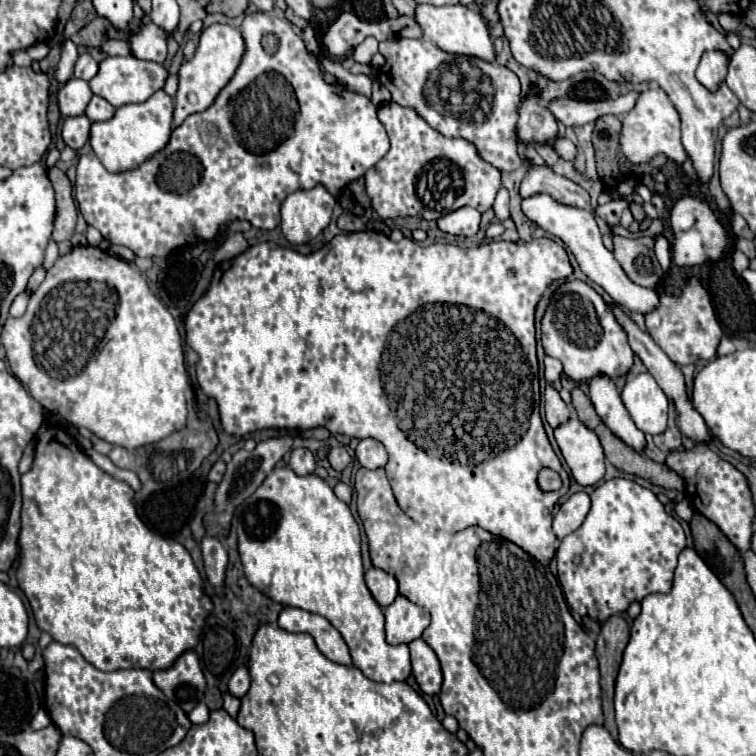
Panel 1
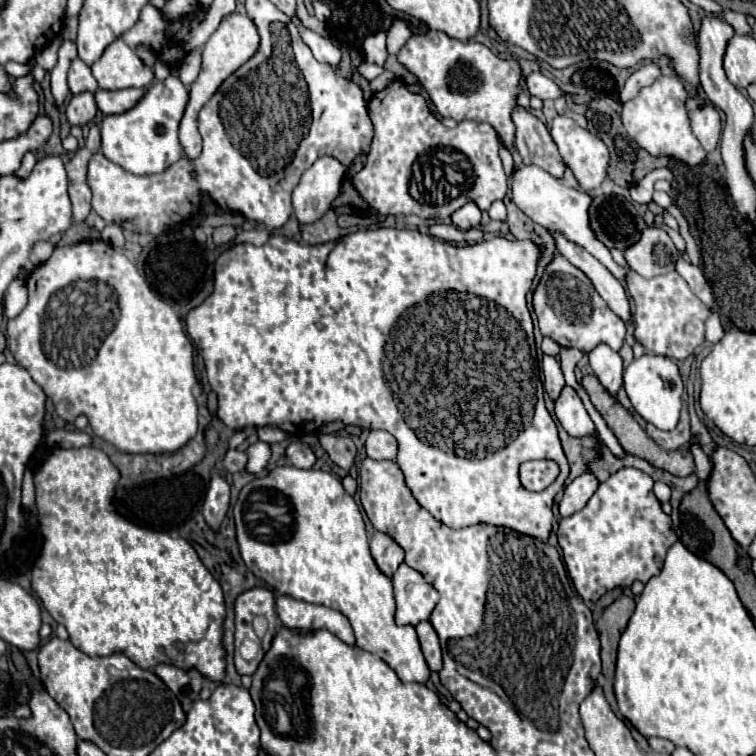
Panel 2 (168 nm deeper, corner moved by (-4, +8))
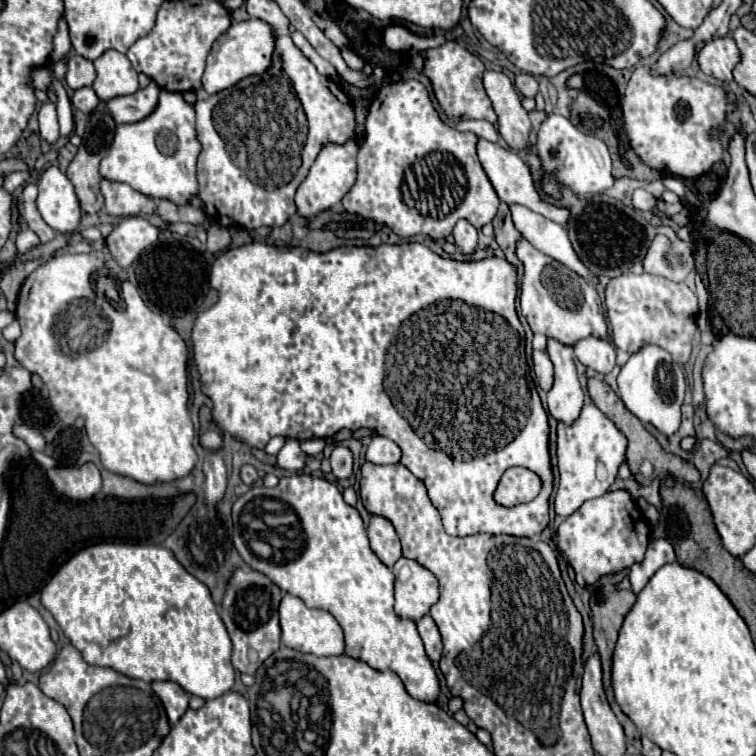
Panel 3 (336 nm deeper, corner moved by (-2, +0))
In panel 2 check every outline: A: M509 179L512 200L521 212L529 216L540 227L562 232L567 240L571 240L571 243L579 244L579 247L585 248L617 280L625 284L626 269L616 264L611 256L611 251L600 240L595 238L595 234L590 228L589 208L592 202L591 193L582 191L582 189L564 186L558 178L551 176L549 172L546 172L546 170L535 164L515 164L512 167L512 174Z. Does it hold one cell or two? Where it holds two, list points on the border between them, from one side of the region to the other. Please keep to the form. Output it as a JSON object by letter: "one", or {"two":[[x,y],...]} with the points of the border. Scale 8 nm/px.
{"A":"one"}

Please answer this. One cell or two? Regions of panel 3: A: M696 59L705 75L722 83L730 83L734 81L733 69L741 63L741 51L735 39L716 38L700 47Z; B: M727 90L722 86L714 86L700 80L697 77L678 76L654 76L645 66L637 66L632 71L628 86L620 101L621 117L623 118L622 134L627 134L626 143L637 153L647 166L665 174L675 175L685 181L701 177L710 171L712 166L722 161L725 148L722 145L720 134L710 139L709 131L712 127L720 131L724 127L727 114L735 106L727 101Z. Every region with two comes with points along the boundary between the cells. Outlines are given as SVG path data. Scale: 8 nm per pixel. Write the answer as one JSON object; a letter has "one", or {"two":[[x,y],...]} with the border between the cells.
{"A":"one","B":"one"}

